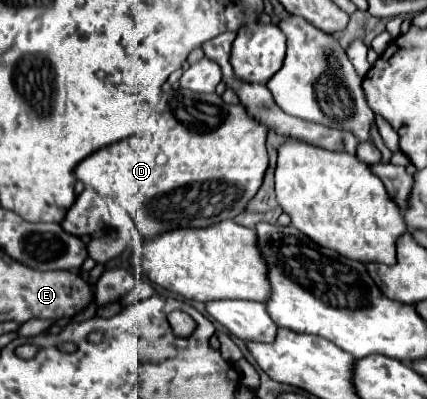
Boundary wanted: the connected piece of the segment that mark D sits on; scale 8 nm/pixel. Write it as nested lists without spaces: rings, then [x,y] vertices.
[[[173,89],[163,93],[159,101],[159,127],[155,133],[133,135],[95,151],[77,165],[75,177],[93,187],[108,205],[113,206],[114,202],[114,214],[110,214],[110,219],[119,218],[115,216],[119,216],[121,205],[131,215],[141,237],[149,241],[171,229],[209,227],[243,213],[247,201],[261,187],[267,169],[265,137],[267,129],[253,121],[243,105],[227,105],[215,93],[201,95],[189,89]]]

